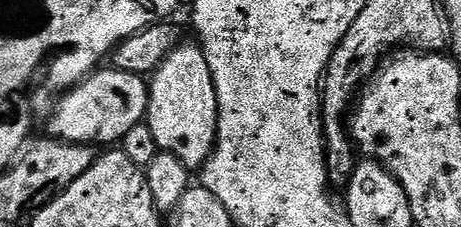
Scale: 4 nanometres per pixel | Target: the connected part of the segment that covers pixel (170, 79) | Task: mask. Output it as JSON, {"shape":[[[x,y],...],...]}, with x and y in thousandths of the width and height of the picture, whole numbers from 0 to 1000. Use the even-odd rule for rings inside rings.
{"shape":[[[395,185],[375,211],[358,260],[347,264],[323,374],[323,485],[319,546],[334,595],[343,652],[362,678],[375,678],[408,744],[434,744],[445,731],[471,621],[471,432],[458,304],[449,304],[445,242],[425,185]]]}

